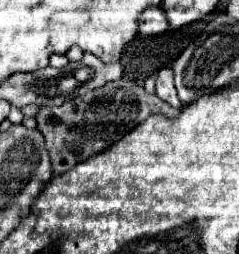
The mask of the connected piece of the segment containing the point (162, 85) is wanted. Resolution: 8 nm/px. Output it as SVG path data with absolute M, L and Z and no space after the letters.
M169 66L161 68L157 72L157 84L155 84L155 94L165 100L167 104L171 104L173 108L181 108L181 102L177 98L177 92L175 92L175 84L173 84L173 70Z

